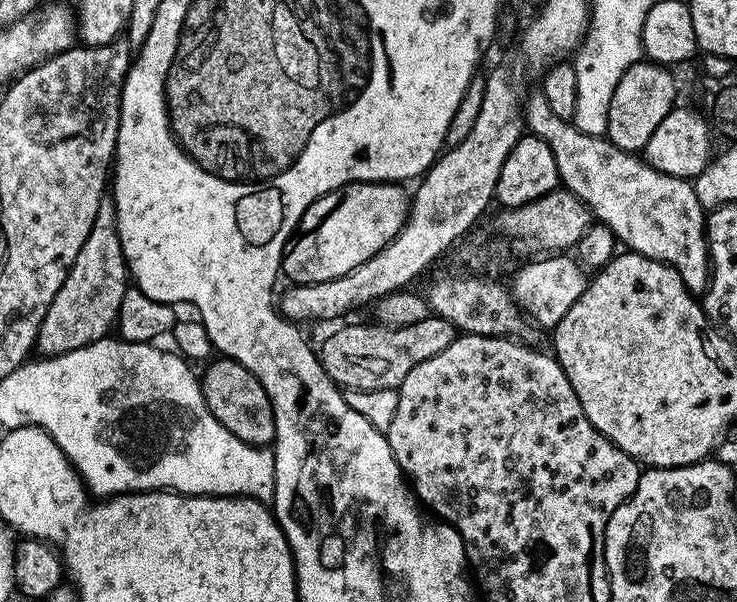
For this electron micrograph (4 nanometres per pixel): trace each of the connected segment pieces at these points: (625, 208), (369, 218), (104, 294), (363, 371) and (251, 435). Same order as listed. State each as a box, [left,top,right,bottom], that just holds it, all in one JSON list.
[[524,91,710,294],[283,182,410,284],[35,198,130,358],[318,314,458,390],[199,358,276,448]]

